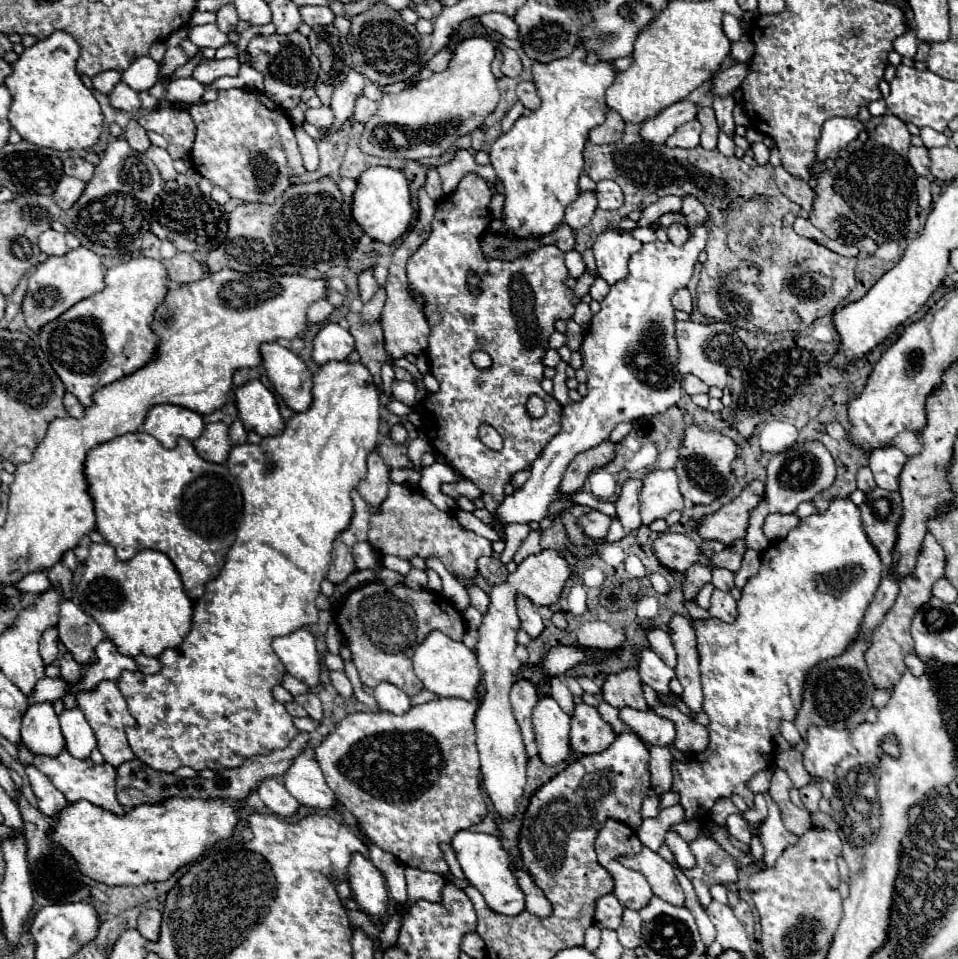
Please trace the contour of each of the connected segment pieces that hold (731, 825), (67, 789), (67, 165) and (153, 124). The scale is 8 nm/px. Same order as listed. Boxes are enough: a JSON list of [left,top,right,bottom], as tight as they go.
[[726,815,752,843],[32,749,124,815],[64,157,94,181],[138,109,194,159]]

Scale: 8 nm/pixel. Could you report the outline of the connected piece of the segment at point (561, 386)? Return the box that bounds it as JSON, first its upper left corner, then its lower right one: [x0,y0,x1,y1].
[552,361,572,405]

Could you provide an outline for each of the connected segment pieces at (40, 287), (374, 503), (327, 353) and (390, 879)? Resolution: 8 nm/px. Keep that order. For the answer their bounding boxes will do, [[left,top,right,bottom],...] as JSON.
[[22,247,106,331],[358,453,390,509],[312,323,354,365],[368,843,406,903]]

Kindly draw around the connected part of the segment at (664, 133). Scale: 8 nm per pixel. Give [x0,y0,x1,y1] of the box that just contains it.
[640,99,698,143]

